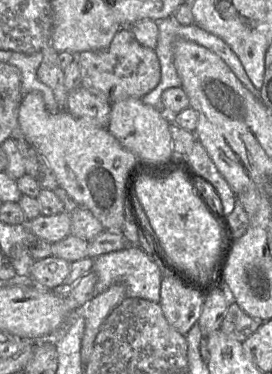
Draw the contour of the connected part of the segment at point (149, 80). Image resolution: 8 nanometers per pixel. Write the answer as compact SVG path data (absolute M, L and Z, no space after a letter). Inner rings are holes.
M122 27L106 50L83 51L75 55L80 67L81 86L110 104L127 98L141 99L160 82L160 63L155 49L141 45L129 27Z

